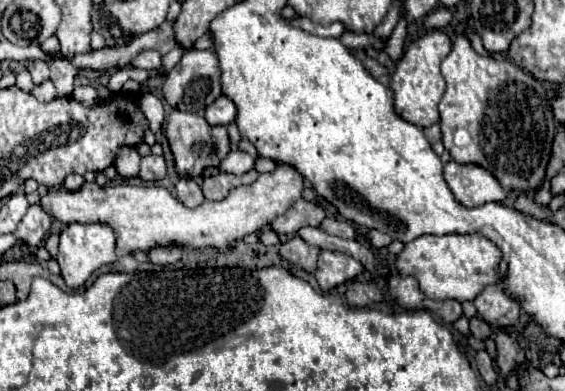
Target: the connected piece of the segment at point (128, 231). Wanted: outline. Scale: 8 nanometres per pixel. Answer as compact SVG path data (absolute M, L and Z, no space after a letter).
M277 164L277 168L273 172L259 174L259 178L253 184L235 188L235 192L231 192L231 196L227 196L227 200L221 200L221 202L205 200L197 208L185 208L177 198L173 198L161 186L129 186L129 184L99 186L97 182L85 182L79 190L73 190L73 192L69 192L65 188L49 188L41 194L37 204L45 212L49 212L53 220L57 220L65 226L73 224L73 222L81 222L81 224L99 222L99 224L109 226L117 236L117 248L127 250L127 252L133 252L133 250L147 252L151 246L159 246L159 244L179 244L179 246L191 246L191 248L213 246L217 250L227 250L243 236L263 230L275 216L283 214L295 200L299 200L303 196L303 180L305 178L293 166Z

